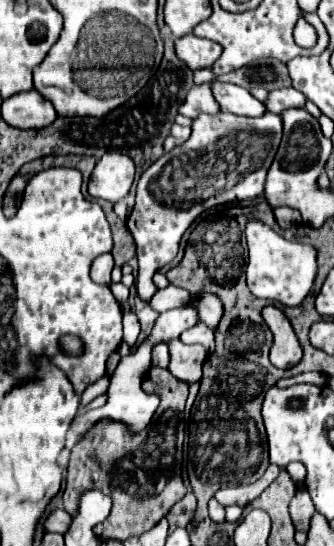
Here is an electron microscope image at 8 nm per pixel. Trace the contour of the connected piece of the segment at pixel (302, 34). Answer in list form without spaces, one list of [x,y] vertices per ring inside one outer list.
[[[298,19],[294,28],[296,43],[303,48],[312,48],[317,42],[317,33],[305,19]]]

